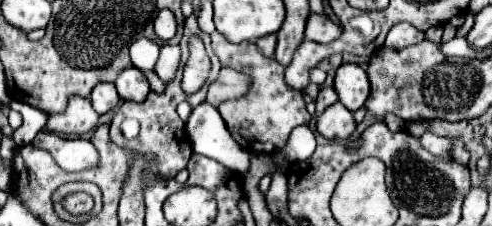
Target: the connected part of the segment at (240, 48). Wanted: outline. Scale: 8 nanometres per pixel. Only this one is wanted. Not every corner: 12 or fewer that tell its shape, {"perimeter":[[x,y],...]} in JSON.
{"perimeter":[[211,33],[223,67],[249,91],[219,103],[231,137],[273,155],[309,123],[303,93],[255,43]]}

